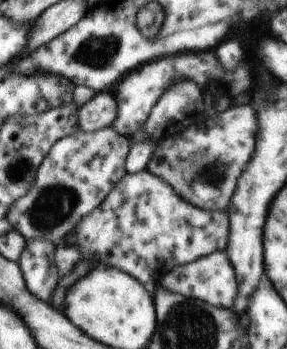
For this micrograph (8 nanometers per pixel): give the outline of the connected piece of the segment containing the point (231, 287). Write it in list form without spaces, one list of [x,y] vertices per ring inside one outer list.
[[[215,251],[180,267],[175,272],[165,275],[165,283],[171,285],[172,291],[186,296],[186,299],[200,300],[217,308],[231,308],[238,293],[237,275],[225,251]]]

